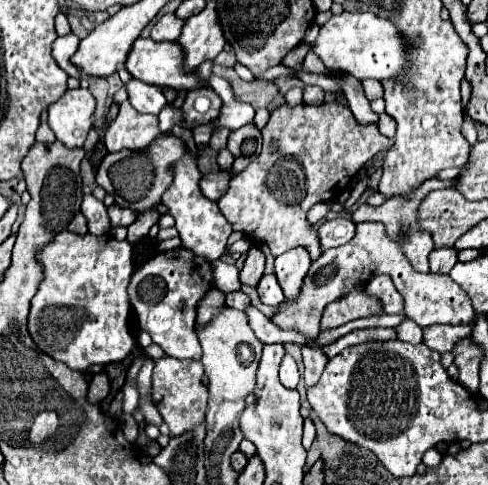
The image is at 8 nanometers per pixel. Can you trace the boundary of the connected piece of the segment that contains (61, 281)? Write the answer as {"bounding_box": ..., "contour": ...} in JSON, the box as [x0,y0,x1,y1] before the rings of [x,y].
{"bounding_box":[29,231,135,371],"contour":[[[61,231],[39,253],[39,261],[45,267],[45,279],[39,285],[37,295],[31,301],[29,331],[37,347],[57,361],[63,361],[75,371],[85,371],[91,365],[105,365],[123,361],[135,347],[135,339],[129,331],[131,305],[127,297],[127,285],[133,273],[133,247],[129,241],[117,241],[113,235],[77,235]]]}

